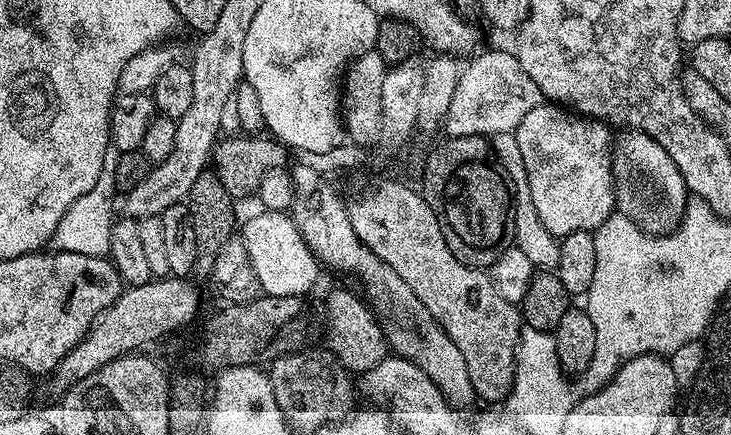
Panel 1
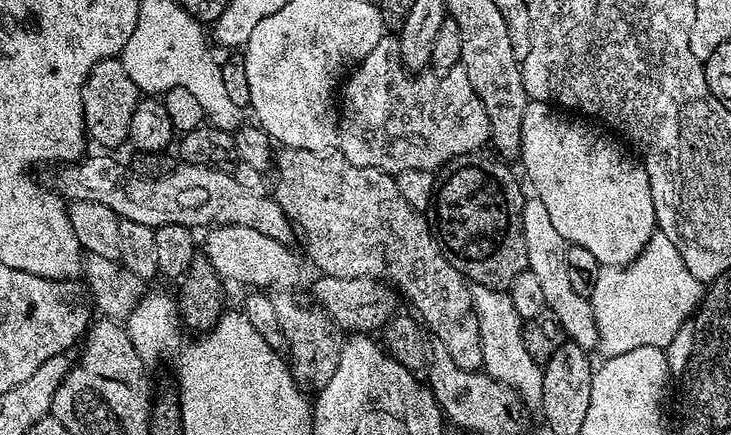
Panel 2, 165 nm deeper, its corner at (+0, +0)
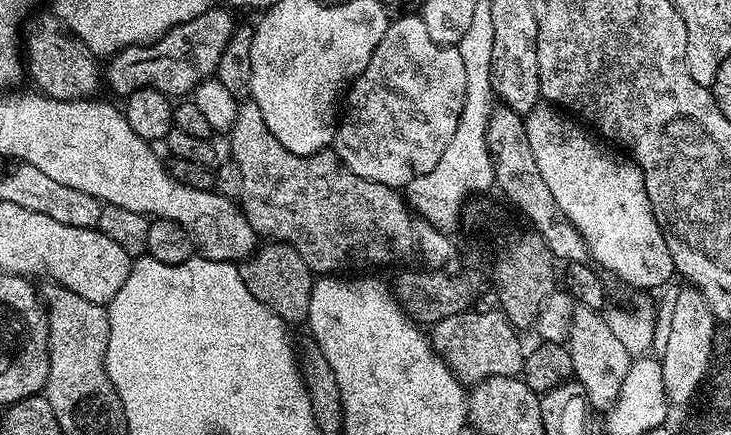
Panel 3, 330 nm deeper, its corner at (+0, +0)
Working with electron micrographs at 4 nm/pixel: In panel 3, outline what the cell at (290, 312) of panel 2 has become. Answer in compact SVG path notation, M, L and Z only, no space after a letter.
M279 242L264 243L261 243L256 251L239 265L242 282L246 282L246 290L250 290L250 294L254 294L254 298L258 298L262 306L269 308L278 318L282 318L285 324L303 325L308 319L310 310L314 273L306 266L306 262L302 262L302 254L298 254L294 246Z

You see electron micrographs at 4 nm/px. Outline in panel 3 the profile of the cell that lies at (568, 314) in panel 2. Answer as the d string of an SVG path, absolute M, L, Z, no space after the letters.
M577 307L572 314L572 325L568 331L566 347L572 359L572 375L575 383L584 387L588 403L593 409L607 410L618 398L622 382L632 365L633 357L629 356L626 346L614 338L607 319L597 309Z

